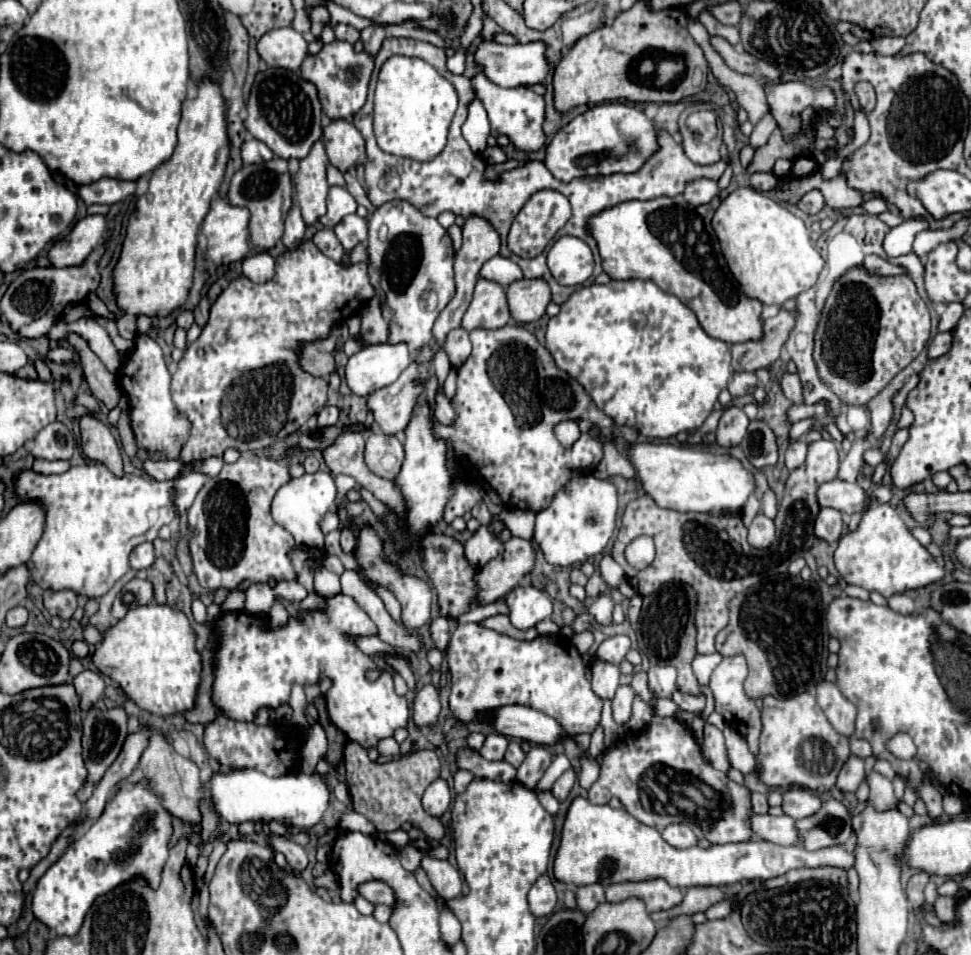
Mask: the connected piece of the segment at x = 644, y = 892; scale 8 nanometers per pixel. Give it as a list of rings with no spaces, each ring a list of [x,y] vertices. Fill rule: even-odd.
[[[647,880],[647,882],[625,882],[625,884],[611,884],[605,888],[607,902],[619,902],[627,898],[639,898],[645,902],[647,912],[669,910],[683,900],[681,888],[669,886],[665,880]]]

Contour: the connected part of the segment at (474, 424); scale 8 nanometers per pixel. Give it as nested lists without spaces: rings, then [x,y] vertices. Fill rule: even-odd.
[[[503,326],[497,330],[477,328],[469,332],[469,338],[473,352],[457,370],[457,394],[453,398],[457,418],[449,426],[435,422],[435,434],[447,442],[447,458],[451,466],[463,466],[463,462],[469,464],[475,474],[499,494],[503,506],[541,512],[573,478],[573,474],[587,474],[597,468],[603,458],[603,442],[597,438],[595,430],[613,442],[615,422],[595,406],[575,378],[557,368],[549,350],[523,326]],[[563,420],[575,420],[581,430],[579,440],[571,448],[565,448],[553,432],[553,428]]]

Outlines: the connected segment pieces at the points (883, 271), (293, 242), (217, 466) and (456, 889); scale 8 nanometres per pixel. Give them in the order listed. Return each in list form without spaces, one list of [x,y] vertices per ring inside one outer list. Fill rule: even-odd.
[[[875,254],[865,256],[863,266],[865,266],[869,272],[875,272],[875,274],[879,274],[879,276],[895,276],[895,274],[903,274],[903,272],[907,272],[903,266],[893,264],[891,260],[881,258],[881,256],[875,256]]]
[[[293,204],[291,212],[287,214],[287,220],[285,220],[285,234],[283,234],[283,244],[285,248],[297,248],[303,240],[303,234],[305,234],[305,222],[301,218],[301,212],[299,212],[299,206]]]
[[[207,458],[203,462],[195,462],[195,466],[193,466],[193,470],[203,472],[207,476],[217,476],[221,472],[221,468],[223,468],[223,460],[221,458]]]
[[[423,856],[421,868],[427,872],[433,888],[445,900],[451,900],[461,894],[461,876],[459,870],[449,864],[449,860],[439,860],[433,856]]]

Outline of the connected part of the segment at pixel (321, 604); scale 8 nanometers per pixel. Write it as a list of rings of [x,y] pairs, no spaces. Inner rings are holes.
[[[307,586],[307,588],[309,588],[309,596],[299,604],[299,610],[321,610],[321,608],[325,608],[325,600],[319,594],[315,594],[313,586]]]

